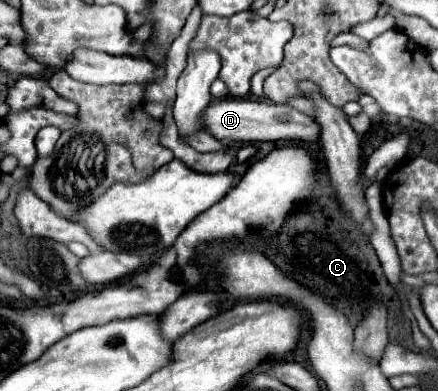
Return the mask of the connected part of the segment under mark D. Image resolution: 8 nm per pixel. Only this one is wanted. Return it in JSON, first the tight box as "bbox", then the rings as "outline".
{"bbox":[205,99,321,143],"outline":[[[215,99],[205,109],[205,121],[209,121],[209,133],[219,141],[235,141],[235,143],[255,143],[255,141],[299,141],[299,143],[317,143],[321,137],[319,123],[289,107],[263,103],[255,99]]]}

